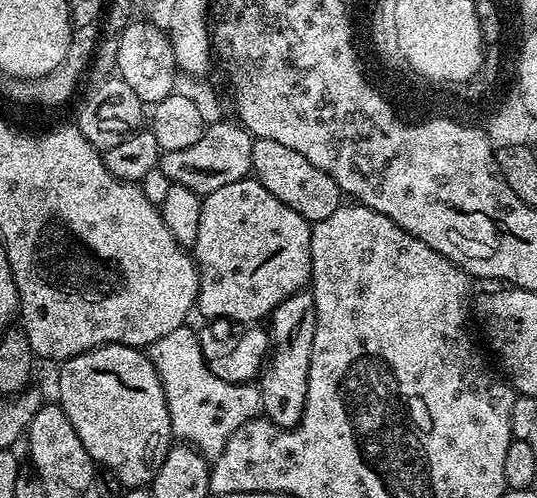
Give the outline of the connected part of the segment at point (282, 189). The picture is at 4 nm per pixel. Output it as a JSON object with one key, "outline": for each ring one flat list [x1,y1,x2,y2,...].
{"outline":[[254,139,252,145,252,175,257,179,276,201,284,201,290,209,296,209,300,217,304,217,311,225,324,221,324,217,332,217,336,209,343,206,342,190,324,173,324,169,316,169,308,157,296,153,296,149,288,149,288,145,280,145,280,141]]}

